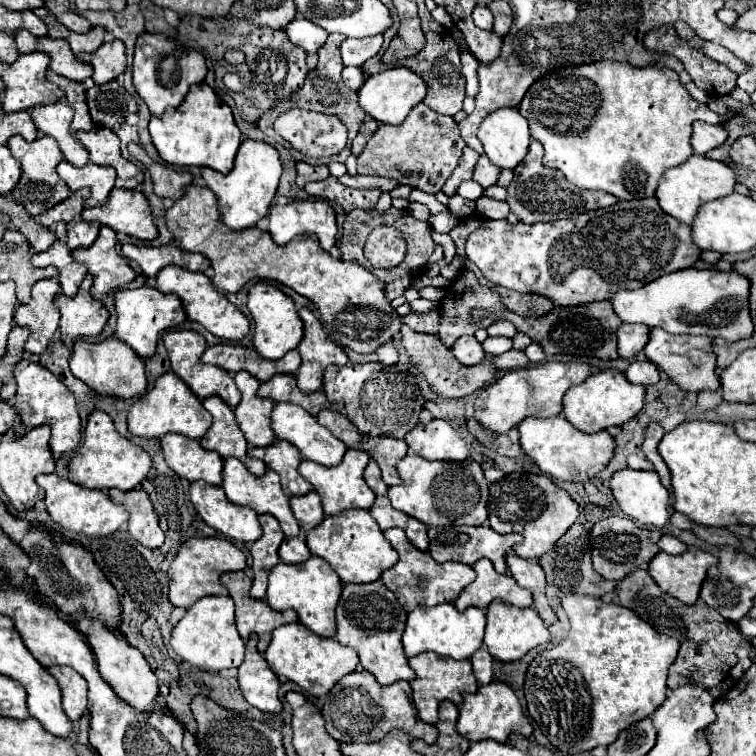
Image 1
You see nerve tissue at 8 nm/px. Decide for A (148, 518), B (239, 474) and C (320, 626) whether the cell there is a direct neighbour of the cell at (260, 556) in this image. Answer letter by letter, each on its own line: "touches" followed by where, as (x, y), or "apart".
A: apart
B: touches (277, 520)
C: touches (267, 579)

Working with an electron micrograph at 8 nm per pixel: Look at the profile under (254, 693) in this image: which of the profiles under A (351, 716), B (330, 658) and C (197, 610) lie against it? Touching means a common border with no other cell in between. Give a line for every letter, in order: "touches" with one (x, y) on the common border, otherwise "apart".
A: apart
B: touches (269, 665)
C: touches (243, 654)

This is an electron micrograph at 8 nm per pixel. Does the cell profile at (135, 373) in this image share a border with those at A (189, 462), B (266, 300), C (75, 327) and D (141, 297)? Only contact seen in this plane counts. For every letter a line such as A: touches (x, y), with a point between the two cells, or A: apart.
A: apart
B: apart
C: touches (80, 338)
D: touches (128, 347)

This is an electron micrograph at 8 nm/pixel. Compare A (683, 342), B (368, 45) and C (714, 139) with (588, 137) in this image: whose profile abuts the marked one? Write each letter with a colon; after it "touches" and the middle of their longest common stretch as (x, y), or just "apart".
A: apart
B: apart
C: touches (691, 131)

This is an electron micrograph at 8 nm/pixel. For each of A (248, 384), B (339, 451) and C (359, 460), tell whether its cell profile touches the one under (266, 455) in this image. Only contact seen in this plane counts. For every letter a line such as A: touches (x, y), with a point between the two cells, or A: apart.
A: touches (262, 447)
B: touches (292, 445)
C: touches (298, 470)

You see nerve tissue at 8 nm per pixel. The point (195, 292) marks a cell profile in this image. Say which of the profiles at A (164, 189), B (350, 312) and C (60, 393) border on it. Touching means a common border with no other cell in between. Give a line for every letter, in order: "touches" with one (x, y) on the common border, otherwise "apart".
A: apart
B: touches (216, 288)
C: apart

